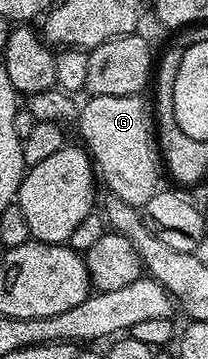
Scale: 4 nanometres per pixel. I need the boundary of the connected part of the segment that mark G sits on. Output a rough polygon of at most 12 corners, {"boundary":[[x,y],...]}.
{"boundary":[[142,95],[87,96],[76,126],[110,197],[144,207],[164,181]]}

